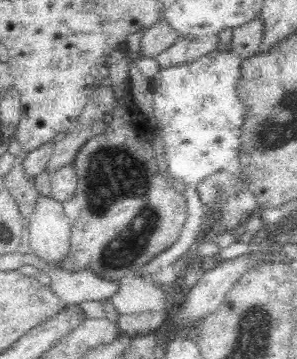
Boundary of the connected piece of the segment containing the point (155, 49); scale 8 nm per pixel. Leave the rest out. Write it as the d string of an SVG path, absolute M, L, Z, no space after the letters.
M156 21L142 32L140 40L140 59L156 58L176 43L179 34L165 21Z

